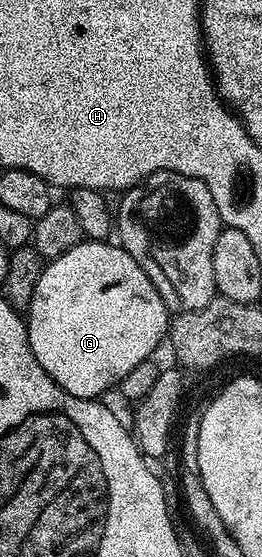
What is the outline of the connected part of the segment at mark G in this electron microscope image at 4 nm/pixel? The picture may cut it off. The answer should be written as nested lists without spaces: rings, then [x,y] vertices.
[[[84,239],[72,251],[47,260],[36,283],[32,303],[25,314],[26,338],[32,355],[44,367],[44,371],[68,395],[101,398],[102,393],[115,388],[132,367],[151,360],[158,344],[164,341],[172,320],[160,291],[148,279],[148,275],[117,243]]]

